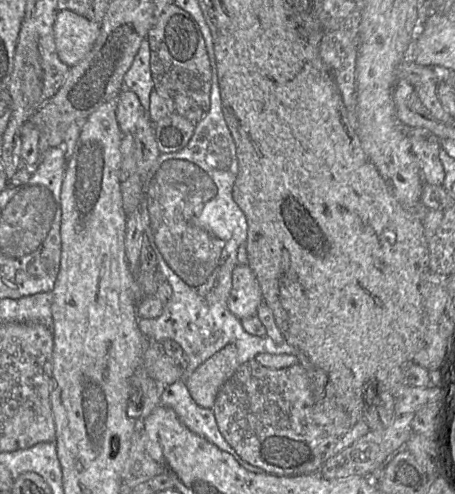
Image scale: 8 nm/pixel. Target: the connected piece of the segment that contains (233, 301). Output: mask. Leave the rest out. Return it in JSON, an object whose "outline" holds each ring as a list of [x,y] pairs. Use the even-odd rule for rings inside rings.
{"outline":[[[236,264],[232,272],[232,288],[228,298],[228,308],[239,320],[253,317],[262,303],[259,283],[250,267]]]}

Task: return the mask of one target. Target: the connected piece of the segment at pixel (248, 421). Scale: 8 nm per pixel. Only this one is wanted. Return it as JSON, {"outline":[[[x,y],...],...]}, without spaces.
{"outline":[[[255,358],[241,364],[236,372],[222,385],[216,396],[212,410],[222,436],[244,461],[261,468],[269,474],[279,476],[318,473],[322,465],[328,460],[326,459],[326,452],[328,449],[360,420],[360,412],[344,411],[336,403],[335,396],[325,396],[325,393],[324,395],[314,395],[313,382],[311,382],[308,371],[300,364],[287,368],[272,369],[261,365]]]}

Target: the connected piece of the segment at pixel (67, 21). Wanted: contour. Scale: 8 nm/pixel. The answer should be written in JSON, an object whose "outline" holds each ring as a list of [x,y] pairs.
{"outline":[[[58,10],[54,24],[57,54],[69,68],[91,50],[100,33],[100,23],[71,10]]]}

